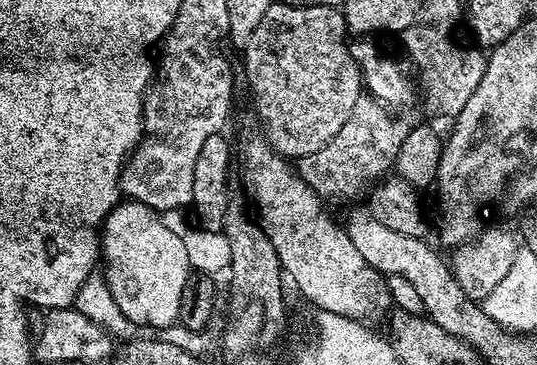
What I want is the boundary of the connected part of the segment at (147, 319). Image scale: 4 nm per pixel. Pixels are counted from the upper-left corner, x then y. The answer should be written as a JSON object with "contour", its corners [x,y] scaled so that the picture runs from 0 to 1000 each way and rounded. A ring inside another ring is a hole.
{"contour":[[[225,545],[220,548],[218,559],[197,584],[192,603],[192,614],[184,627],[184,704],[192,718],[196,715],[196,740],[192,740],[192,756],[196,775],[207,808],[214,808],[214,830],[222,830],[222,852],[229,852],[229,863],[236,863],[236,874],[250,893],[255,890],[279,890],[279,904],[300,907],[292,901],[307,901],[324,877],[326,882],[337,866],[337,822],[341,819],[341,797],[345,795],[348,773],[354,767],[352,748],[356,751],[356,729],[352,721],[352,701],[345,688],[345,658],[333,641],[326,638],[318,619],[305,605],[302,586],[294,575],[283,573],[281,564],[270,562],[263,548],[250,545]]]}

